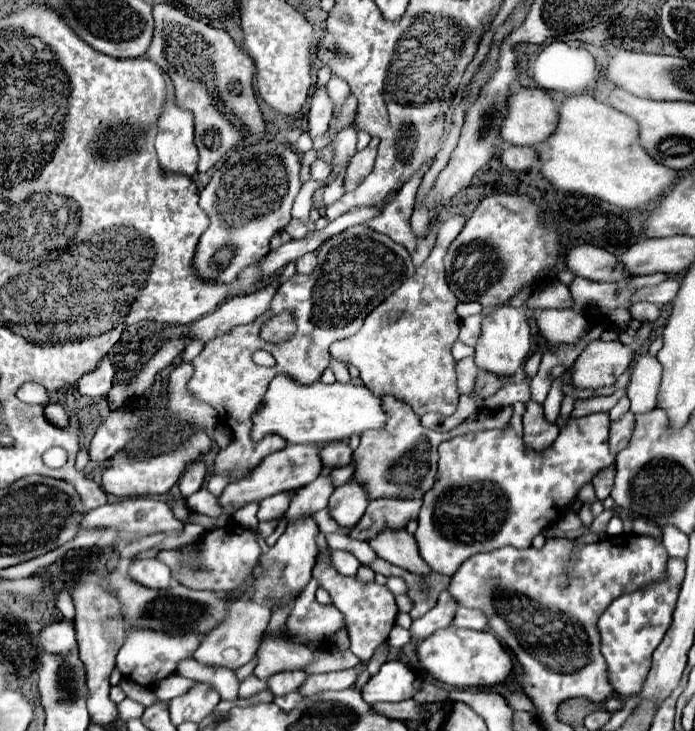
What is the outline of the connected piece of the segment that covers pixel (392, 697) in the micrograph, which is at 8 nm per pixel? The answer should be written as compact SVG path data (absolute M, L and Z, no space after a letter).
M400 660L380 666L380 670L364 684L362 698L368 704L402 702L412 698L420 688L420 678Z

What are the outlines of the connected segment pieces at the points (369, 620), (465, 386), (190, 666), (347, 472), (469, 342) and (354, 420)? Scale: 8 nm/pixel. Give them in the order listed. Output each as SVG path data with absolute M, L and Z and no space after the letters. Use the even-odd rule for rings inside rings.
M320 550L318 554L320 562L314 566L312 570L312 576L318 580L318 584L328 590L328 594L332 596L332 602L334 606L342 612L346 620L346 629L350 639L350 650L362 660L370 660L376 646L382 644L388 634L390 634L390 628L394 626L394 618L398 614L398 606L394 602L394 594L386 588L386 586L380 586L376 582L372 584L366 584L362 586L362 583L354 576L340 576L332 566L330 566L330 560L328 560L328 550Z
M462 358L456 366L458 372L458 390L460 394L472 396L474 394L474 382L476 382L476 374L478 374L478 366L474 364L472 358Z
M192 658L192 660L180 662L178 674L186 676L186 678L192 678L192 680L198 680L198 682L204 682L204 684L210 684L210 688L214 688L220 694L220 698L226 700L226 702L238 700L240 680L236 678L236 672L230 670L230 668L204 666L204 664L198 664Z
M348 462L346 466L332 470L332 474L330 474L330 476L332 476L332 480L336 482L334 486L340 486L340 484L348 482L348 480L350 480L350 476L354 476L354 462Z
M476 314L476 316L470 316L470 318L462 320L458 340L466 346L474 346L478 336L480 336L480 322L482 322L482 314Z
M286 374L274 376L260 408L252 416L252 440L260 442L268 434L278 434L290 444L324 445L334 440L350 438L352 434L362 434L370 428L382 428L386 414L382 412L380 396L372 394L366 386L354 384L298 384Z

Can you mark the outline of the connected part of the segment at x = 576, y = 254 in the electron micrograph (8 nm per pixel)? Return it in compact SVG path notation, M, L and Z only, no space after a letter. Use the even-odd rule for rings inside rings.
M574 244L566 250L566 266L582 278L596 282L618 282L628 278L628 272L616 262L616 256L594 246L594 244Z

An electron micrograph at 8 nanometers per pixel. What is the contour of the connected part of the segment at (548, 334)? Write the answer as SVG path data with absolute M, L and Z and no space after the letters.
M546 308L536 312L536 326L550 344L574 344L586 332L588 322L570 308Z

